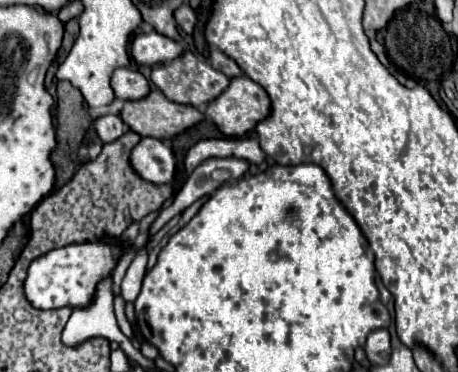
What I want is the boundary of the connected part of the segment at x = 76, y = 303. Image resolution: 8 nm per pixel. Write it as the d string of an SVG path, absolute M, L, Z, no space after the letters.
M82 243L54 249L28 267L28 277L24 281L24 291L28 301L38 309L56 309L56 307L84 307L94 295L96 283L114 271L120 259L120 247L112 243Z

